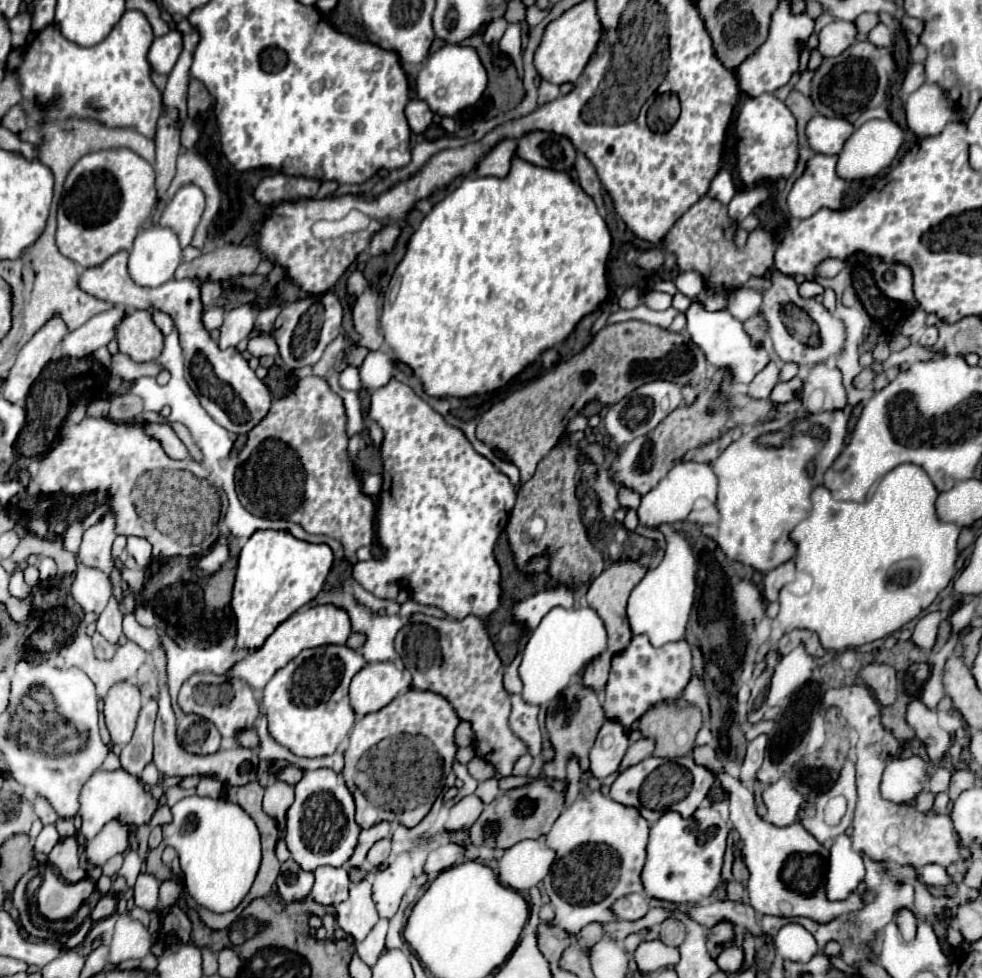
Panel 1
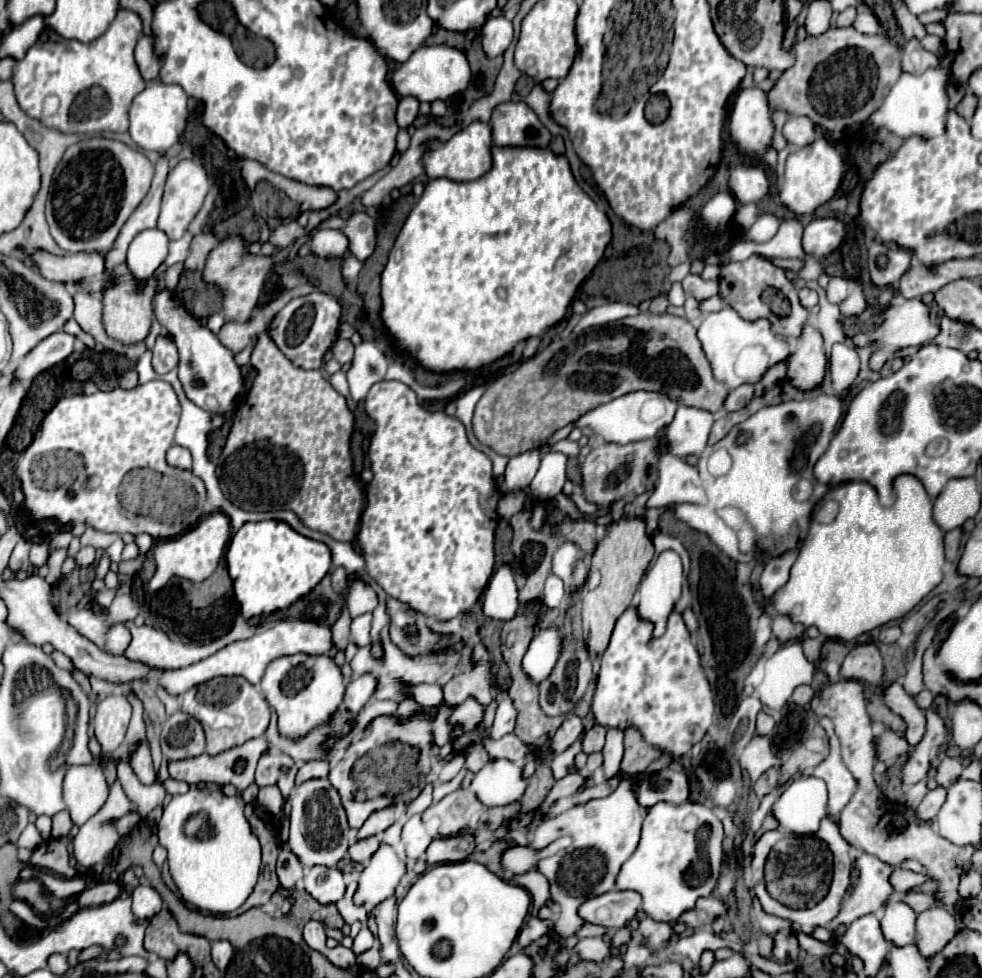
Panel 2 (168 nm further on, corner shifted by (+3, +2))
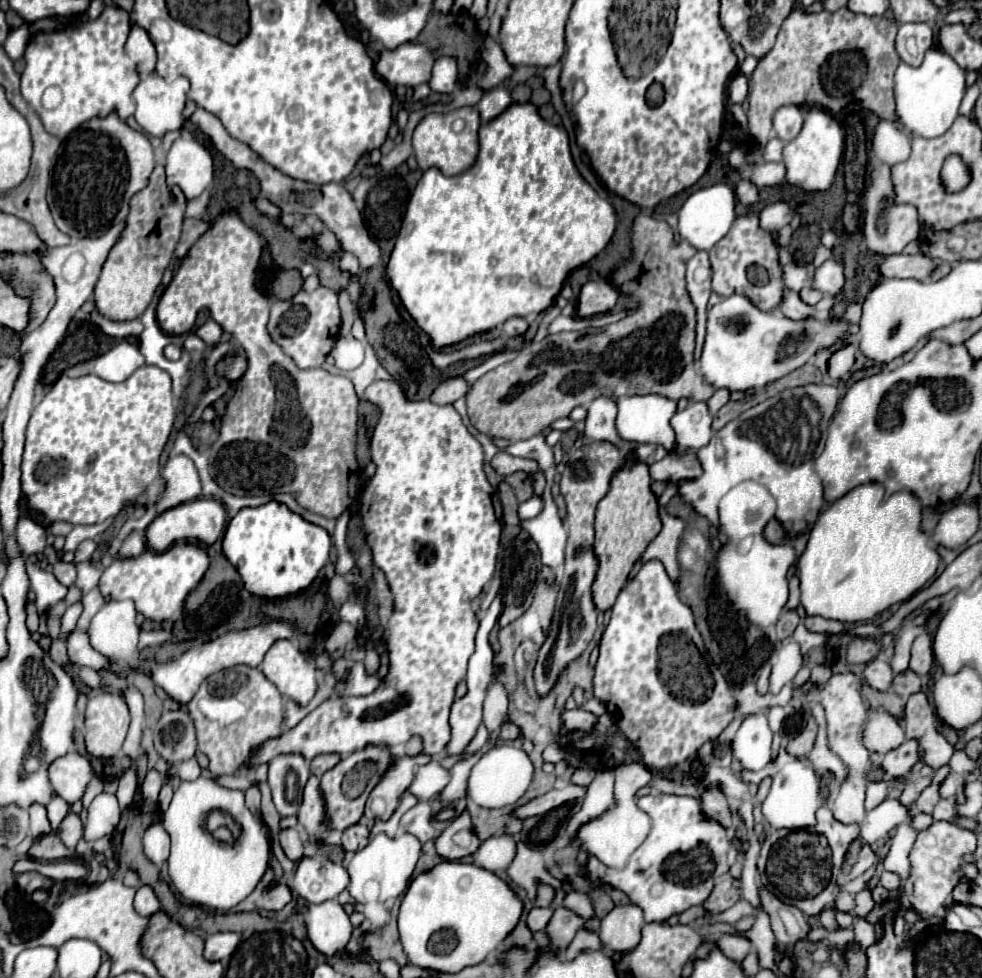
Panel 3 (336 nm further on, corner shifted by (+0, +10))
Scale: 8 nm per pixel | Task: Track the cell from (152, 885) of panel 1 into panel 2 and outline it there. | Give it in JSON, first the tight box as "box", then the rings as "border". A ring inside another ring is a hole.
{"box":[132,885,162,919],"border":[[[138,885],[132,893],[132,913],[138,919],[150,919],[162,909],[160,895],[150,885]]]}

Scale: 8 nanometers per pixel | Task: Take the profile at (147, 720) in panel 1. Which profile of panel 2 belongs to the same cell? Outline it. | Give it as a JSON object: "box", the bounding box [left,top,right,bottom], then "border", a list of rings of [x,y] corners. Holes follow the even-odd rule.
{"box":[130,741,158,785],"border":[[[142,741],[140,747],[132,753],[132,757],[130,757],[130,765],[132,765],[136,777],[140,779],[140,783],[144,783],[144,785],[158,783],[158,775],[156,775],[154,767],[152,767],[150,747],[146,745],[146,741]]]}

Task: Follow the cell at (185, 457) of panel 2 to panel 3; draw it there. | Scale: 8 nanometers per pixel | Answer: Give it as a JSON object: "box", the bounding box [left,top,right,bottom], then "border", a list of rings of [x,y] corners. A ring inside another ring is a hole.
{"box":[157,455,201,515],"border":[[[187,455],[169,457],[169,461],[163,465],[161,475],[167,483],[167,491],[163,499],[157,503],[157,515],[185,501],[193,501],[201,495],[201,483],[199,483],[197,469]]]}

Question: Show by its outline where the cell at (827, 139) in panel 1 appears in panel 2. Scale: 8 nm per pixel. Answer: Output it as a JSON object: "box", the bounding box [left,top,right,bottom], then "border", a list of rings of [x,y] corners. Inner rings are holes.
{"box":[782,117,816,147],"border":[[[790,117],[782,129],[782,135],[786,137],[788,145],[804,147],[816,139],[814,123],[808,117]]]}

